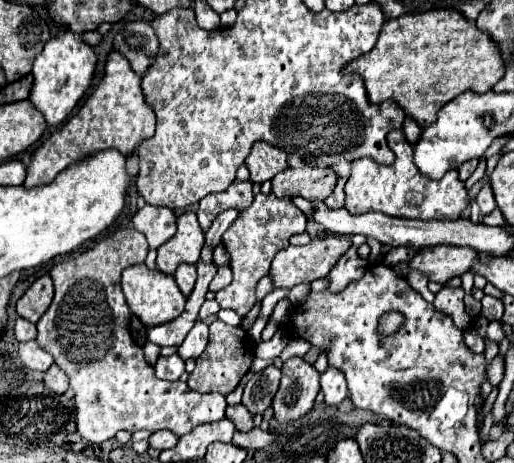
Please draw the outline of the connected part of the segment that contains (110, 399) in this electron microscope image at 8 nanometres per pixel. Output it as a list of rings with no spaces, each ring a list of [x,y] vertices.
[[[121,228],[97,242],[95,248],[51,268],[55,298],[37,322],[35,340],[69,376],[69,388],[75,394],[77,432],[93,444],[111,440],[119,430],[171,430],[183,436],[195,426],[225,418],[225,396],[217,392],[199,394],[181,380],[159,380],[129,332],[133,320],[121,290],[121,272],[145,262],[147,250],[149,246],[141,232]]]

